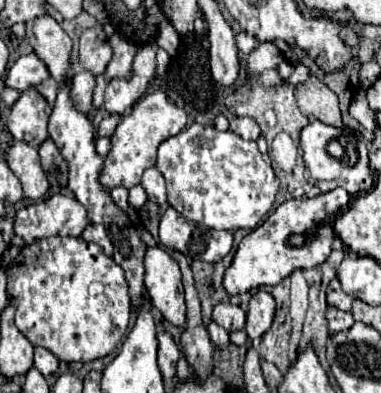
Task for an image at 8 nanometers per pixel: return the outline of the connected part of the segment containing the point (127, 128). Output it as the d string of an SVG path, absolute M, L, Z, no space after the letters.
M153 90L147 92L139 104L133 106L133 110L119 122L117 130L111 136L111 150L107 154L105 160L105 168L101 174L101 184L105 188L115 188L115 186L125 186L125 188L133 188L141 182L141 174L155 164L155 156L157 156L157 146L167 140L169 136L179 134L185 128L187 122L187 114L177 108L165 92L161 90Z

